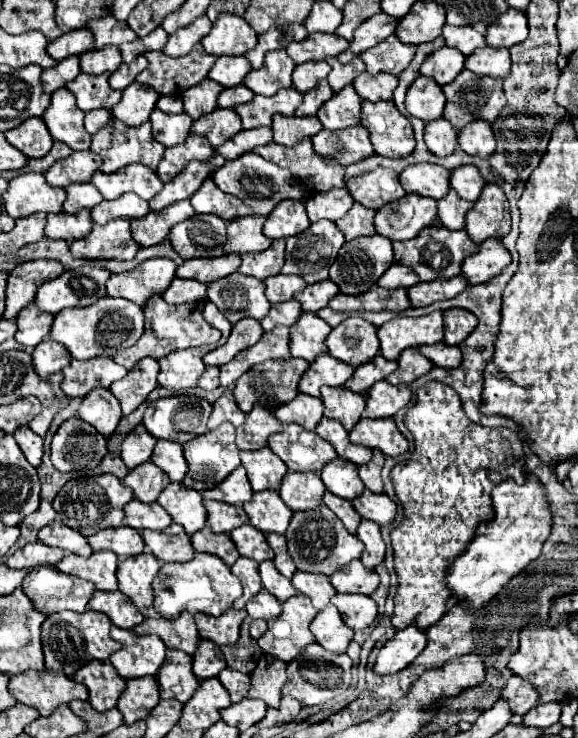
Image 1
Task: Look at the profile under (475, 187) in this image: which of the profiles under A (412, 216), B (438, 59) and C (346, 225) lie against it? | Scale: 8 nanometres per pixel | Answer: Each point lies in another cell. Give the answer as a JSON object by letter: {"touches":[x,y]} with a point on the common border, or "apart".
{"A":"apart","B":"apart","C":"apart"}

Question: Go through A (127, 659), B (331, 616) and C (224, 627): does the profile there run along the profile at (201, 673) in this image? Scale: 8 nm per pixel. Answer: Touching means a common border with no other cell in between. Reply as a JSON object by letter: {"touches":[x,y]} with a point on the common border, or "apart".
{"A":"apart","B":"apart","C":{"touches":[211,641]}}

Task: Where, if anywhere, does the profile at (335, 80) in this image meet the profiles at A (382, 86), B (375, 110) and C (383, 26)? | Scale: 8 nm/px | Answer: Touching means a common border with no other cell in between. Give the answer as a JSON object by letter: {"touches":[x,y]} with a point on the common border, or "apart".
{"A":{"touches":[356,77]},"B":"apart","C":{"touches":[348,61]}}

